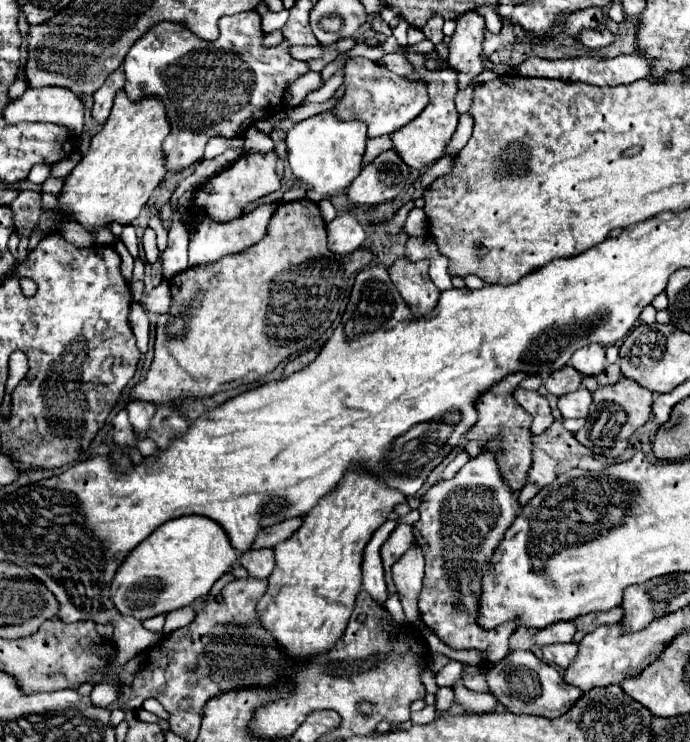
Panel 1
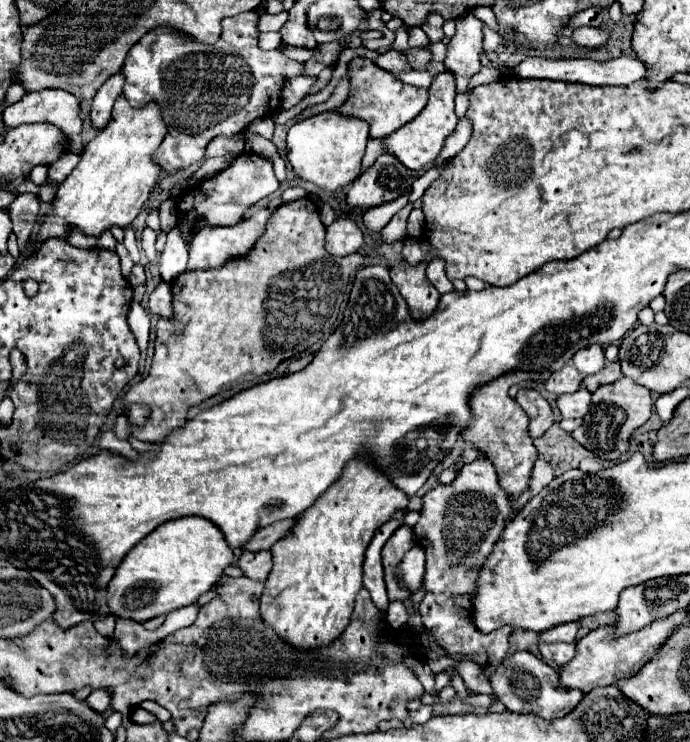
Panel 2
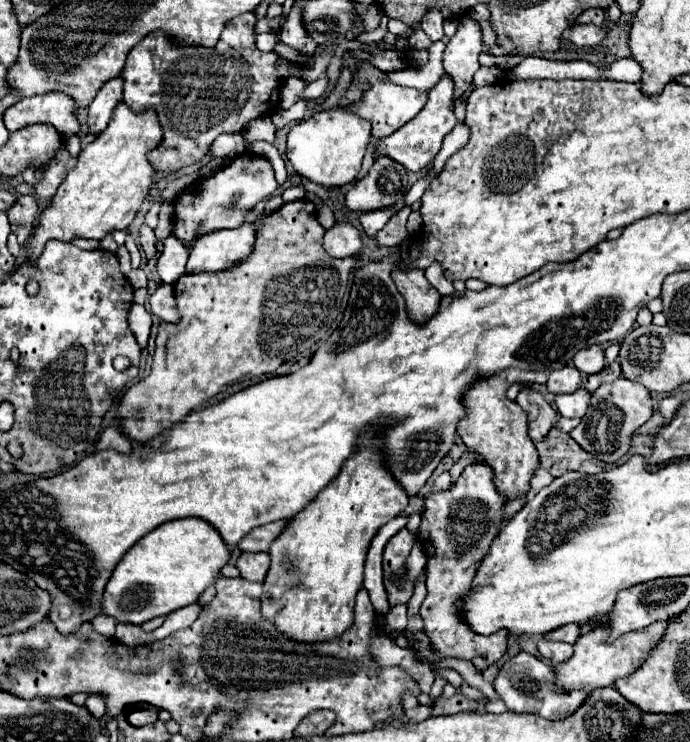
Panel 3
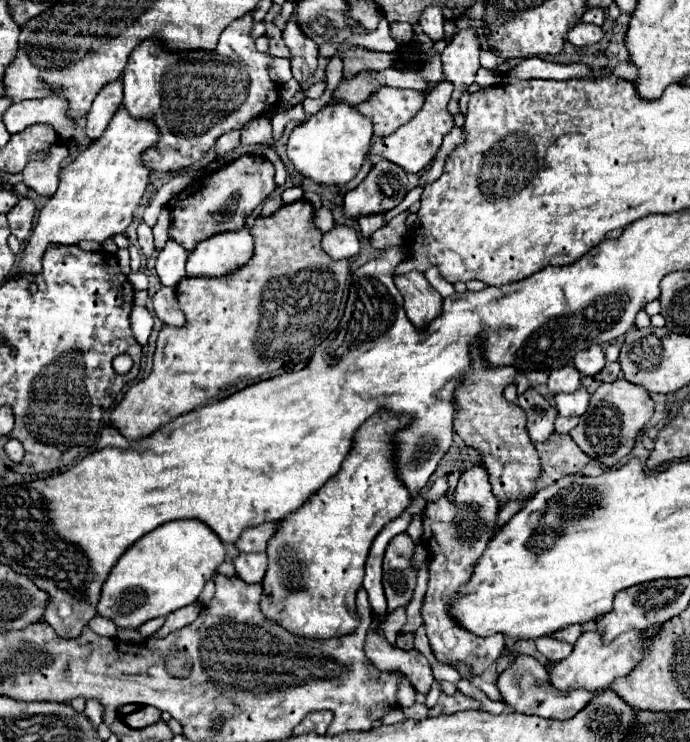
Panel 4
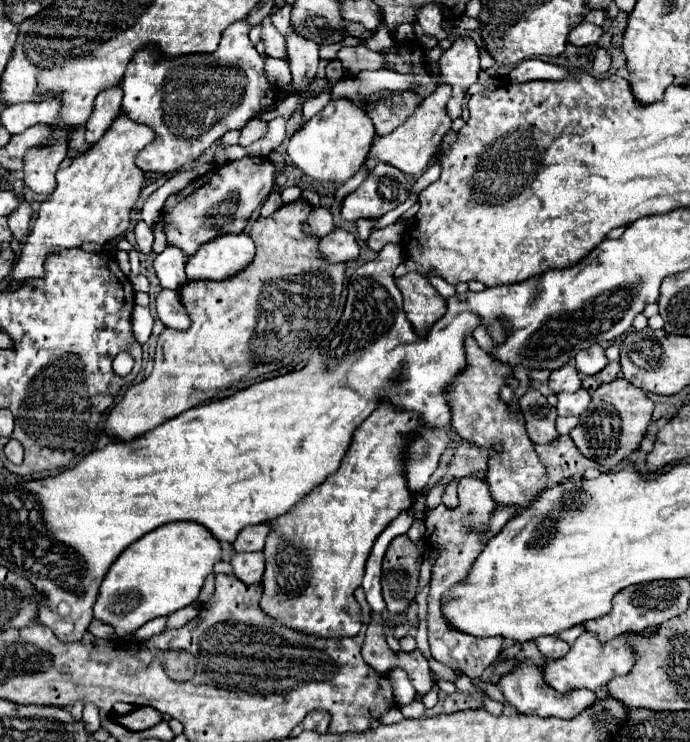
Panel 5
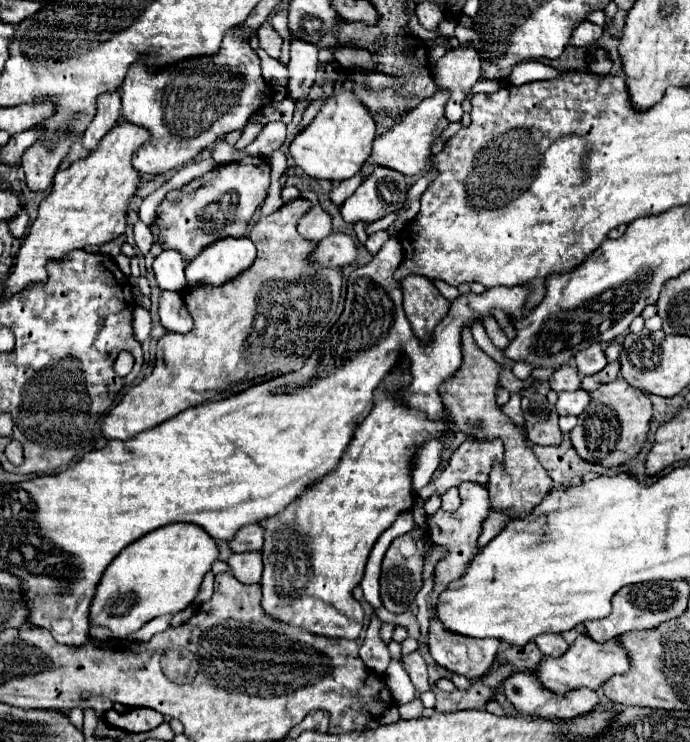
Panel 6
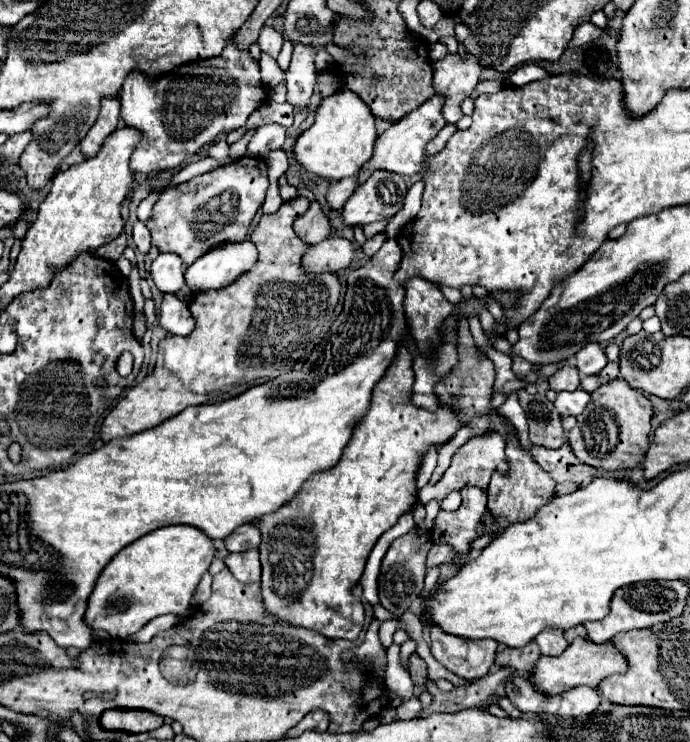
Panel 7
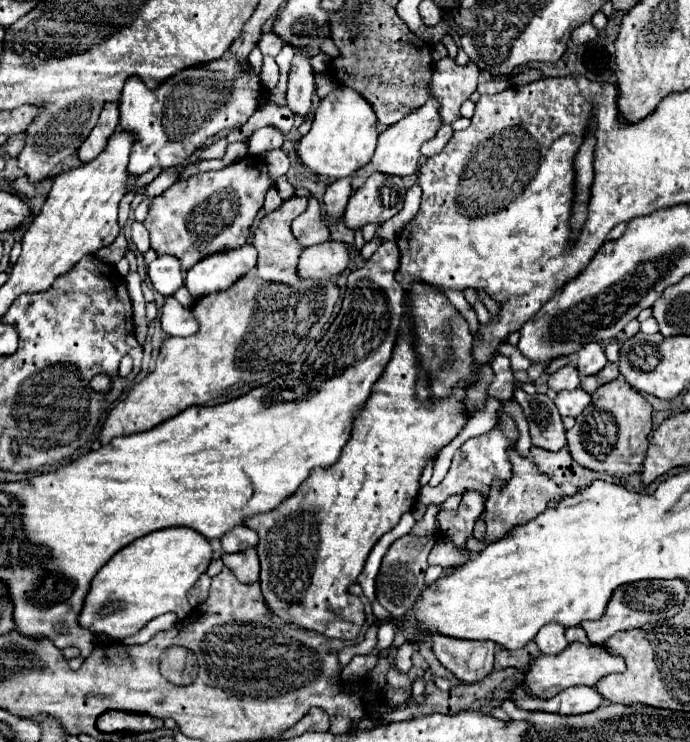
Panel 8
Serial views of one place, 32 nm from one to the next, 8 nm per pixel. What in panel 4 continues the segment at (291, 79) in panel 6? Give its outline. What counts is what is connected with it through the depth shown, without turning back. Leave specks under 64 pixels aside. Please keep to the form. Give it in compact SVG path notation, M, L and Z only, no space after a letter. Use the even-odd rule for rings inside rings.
M292 12L284 32L282 32L284 44L292 52L292 76L304 86L310 74L316 70L316 58L318 58L318 46L314 40L310 40L298 26L296 14Z

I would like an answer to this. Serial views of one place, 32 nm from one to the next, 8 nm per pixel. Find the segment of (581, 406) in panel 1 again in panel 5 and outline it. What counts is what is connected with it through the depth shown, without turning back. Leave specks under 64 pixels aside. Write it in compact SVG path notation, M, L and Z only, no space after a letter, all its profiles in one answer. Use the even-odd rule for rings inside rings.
M580 388L572 394L556 394L558 398L558 416L580 416L586 408L588 408L588 402L590 402L590 394Z

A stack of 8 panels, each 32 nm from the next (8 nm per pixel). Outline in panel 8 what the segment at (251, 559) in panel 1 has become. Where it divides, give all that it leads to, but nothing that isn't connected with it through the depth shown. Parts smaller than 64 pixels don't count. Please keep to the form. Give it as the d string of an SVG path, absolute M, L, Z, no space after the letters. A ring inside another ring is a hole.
M248 548L248 550L236 552L236 554L224 554L222 562L244 584L252 584L252 582L260 580L260 562L258 562L256 548Z

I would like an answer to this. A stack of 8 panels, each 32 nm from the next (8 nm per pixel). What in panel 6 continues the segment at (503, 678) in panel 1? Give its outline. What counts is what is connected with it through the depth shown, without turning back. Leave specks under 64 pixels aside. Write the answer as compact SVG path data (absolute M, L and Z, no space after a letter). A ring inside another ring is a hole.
M528 670L528 672L516 672L512 676L508 676L502 682L502 690L506 694L506 698L512 702L512 706L520 712L520 714L534 714L534 716L542 716L542 718L562 718L562 720L572 720L584 712L588 712L588 708L594 708L600 700L598 694L590 688L578 688L571 690L563 695L556 694L548 688L542 686L538 672L536 670Z

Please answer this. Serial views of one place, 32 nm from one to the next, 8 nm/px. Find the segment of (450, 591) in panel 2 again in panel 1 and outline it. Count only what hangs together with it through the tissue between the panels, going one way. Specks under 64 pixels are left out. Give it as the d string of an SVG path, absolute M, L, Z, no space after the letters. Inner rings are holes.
M500 438L490 440L490 444L482 448L476 458L468 460L454 478L430 486L418 508L420 520L412 524L414 540L426 558L424 588L418 600L424 624L456 650L478 648L486 652L488 664L494 664L508 654L508 640L518 628L514 620L492 630L478 624L482 576L488 572L490 558L506 530L522 512L518 492L504 480L496 462L500 444Z

